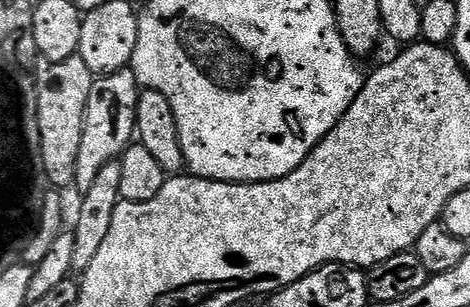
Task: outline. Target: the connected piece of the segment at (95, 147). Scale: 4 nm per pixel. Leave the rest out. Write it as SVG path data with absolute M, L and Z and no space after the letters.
M123 70L95 79L88 94L80 158L76 162L76 184L79 189L90 188L104 165L117 161L135 139L139 91L140 85L133 70Z

